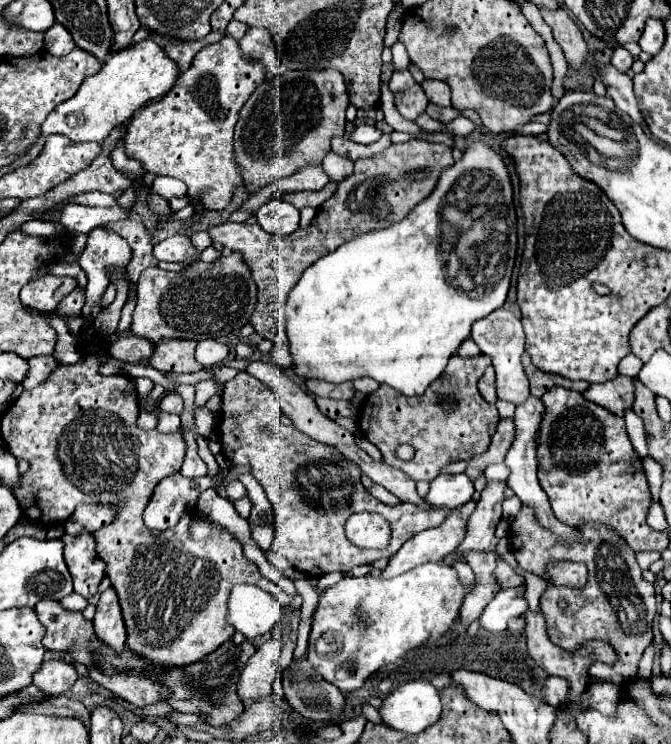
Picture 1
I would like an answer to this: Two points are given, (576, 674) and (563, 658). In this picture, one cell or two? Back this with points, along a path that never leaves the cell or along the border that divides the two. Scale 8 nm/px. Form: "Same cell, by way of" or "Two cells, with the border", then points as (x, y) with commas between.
Same cell, by way of (570, 668)

